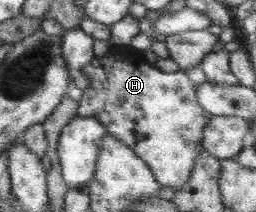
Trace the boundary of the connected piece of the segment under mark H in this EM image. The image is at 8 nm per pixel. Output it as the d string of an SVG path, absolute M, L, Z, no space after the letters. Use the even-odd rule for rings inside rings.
M113 45L102 56L95 56L82 71L89 78L91 85L83 91L79 100L78 116L99 120L110 135L124 142L128 148L132 148L136 155L148 164L164 187L176 191L186 186L192 178L200 154L205 151L204 130L213 114L204 110L199 101L198 87L184 70L162 72L154 64L146 62L142 52L134 47Z

